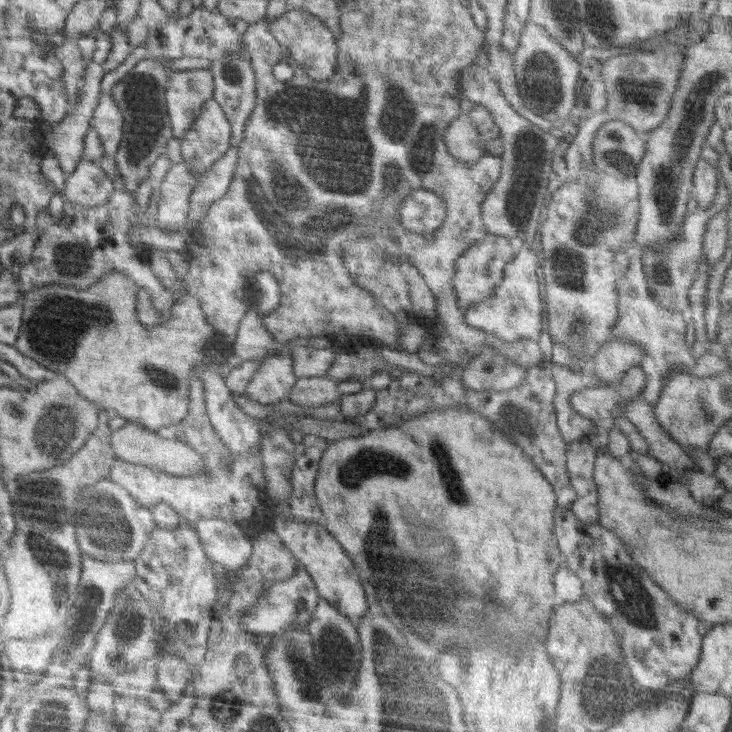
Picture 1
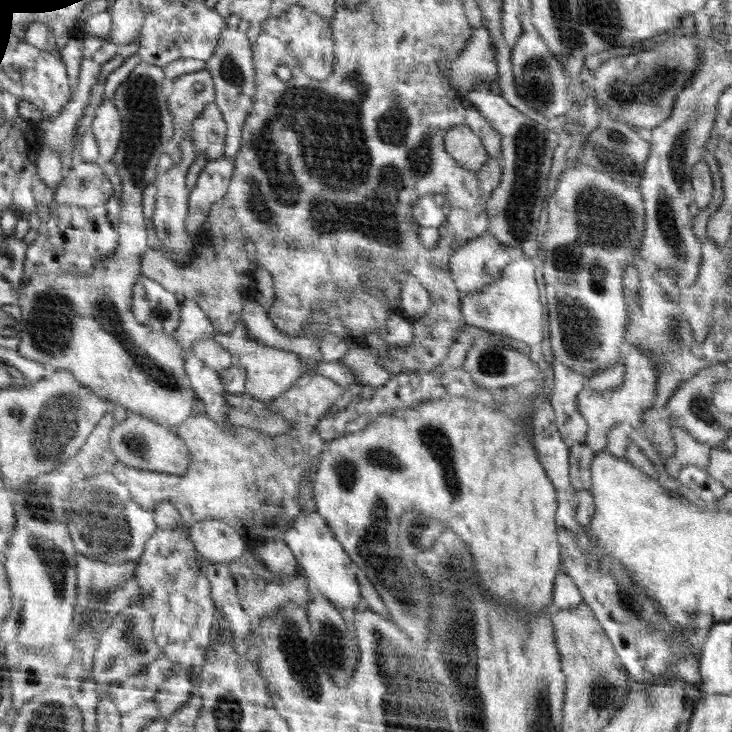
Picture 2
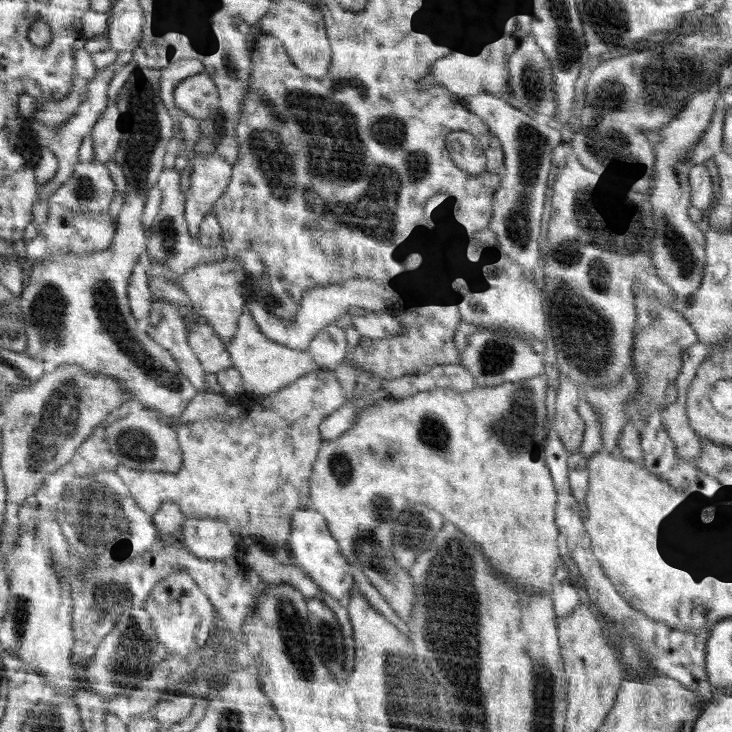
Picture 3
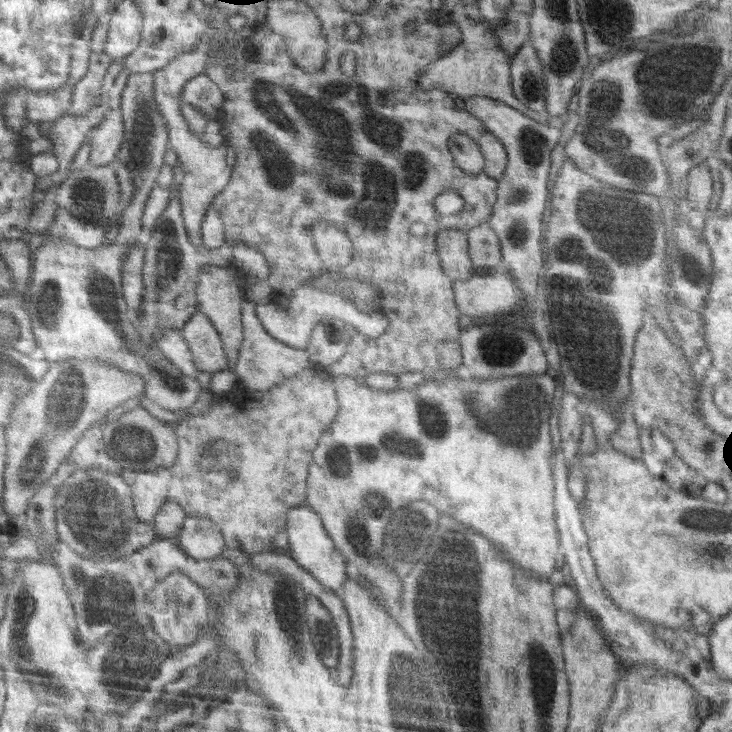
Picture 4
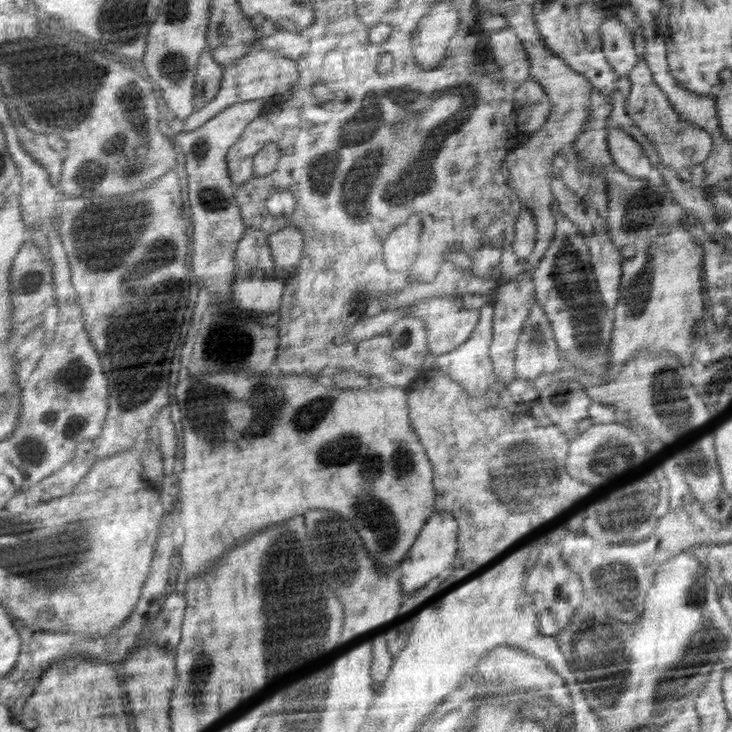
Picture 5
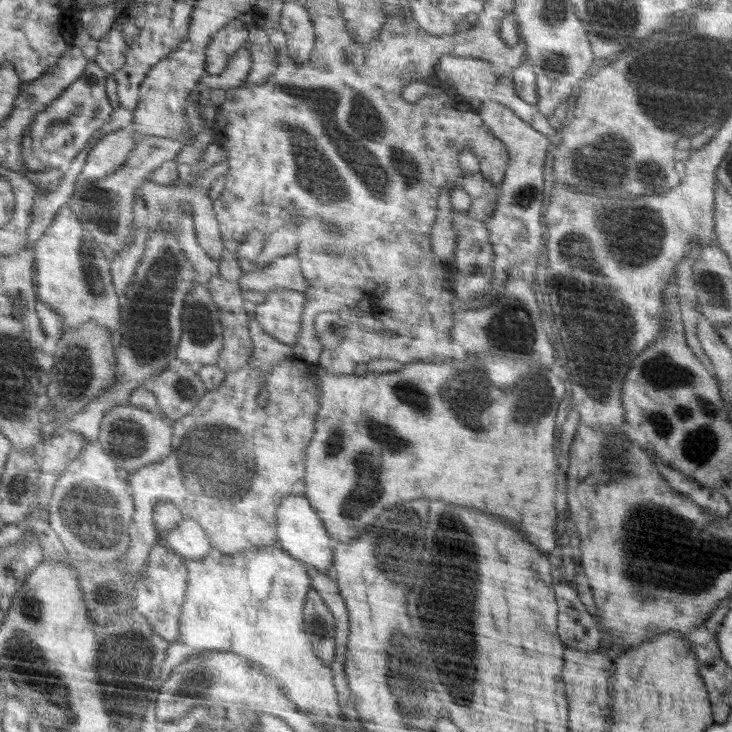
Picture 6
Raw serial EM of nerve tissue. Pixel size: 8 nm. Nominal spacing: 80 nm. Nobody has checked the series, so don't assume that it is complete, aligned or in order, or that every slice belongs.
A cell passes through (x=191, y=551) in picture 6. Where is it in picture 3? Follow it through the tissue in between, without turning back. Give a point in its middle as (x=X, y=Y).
(x=208, y=538)

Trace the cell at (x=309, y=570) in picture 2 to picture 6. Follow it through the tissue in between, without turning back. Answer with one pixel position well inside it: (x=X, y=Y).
(x=301, y=532)

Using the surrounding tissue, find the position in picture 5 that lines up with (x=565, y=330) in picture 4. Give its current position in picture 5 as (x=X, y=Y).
(x=169, y=335)

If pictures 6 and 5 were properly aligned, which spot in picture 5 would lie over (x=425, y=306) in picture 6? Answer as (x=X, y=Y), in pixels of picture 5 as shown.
(x=310, y=312)

